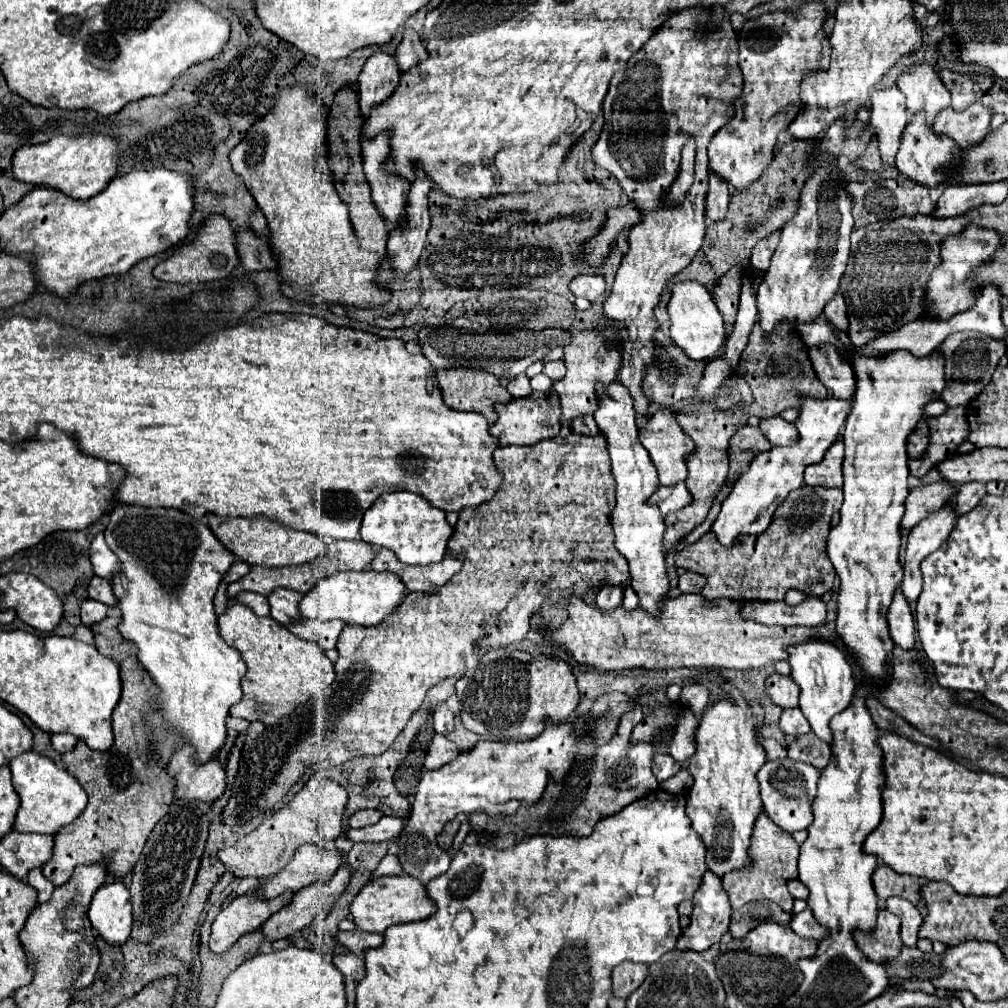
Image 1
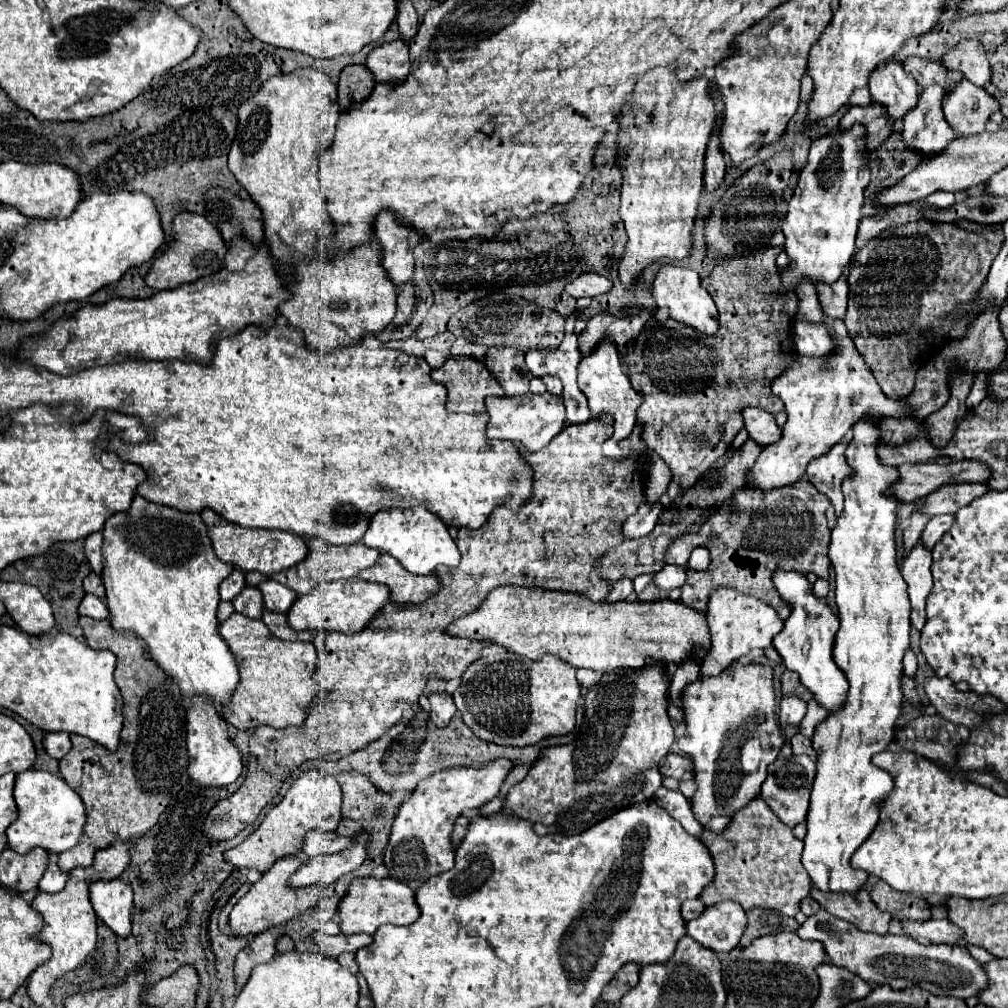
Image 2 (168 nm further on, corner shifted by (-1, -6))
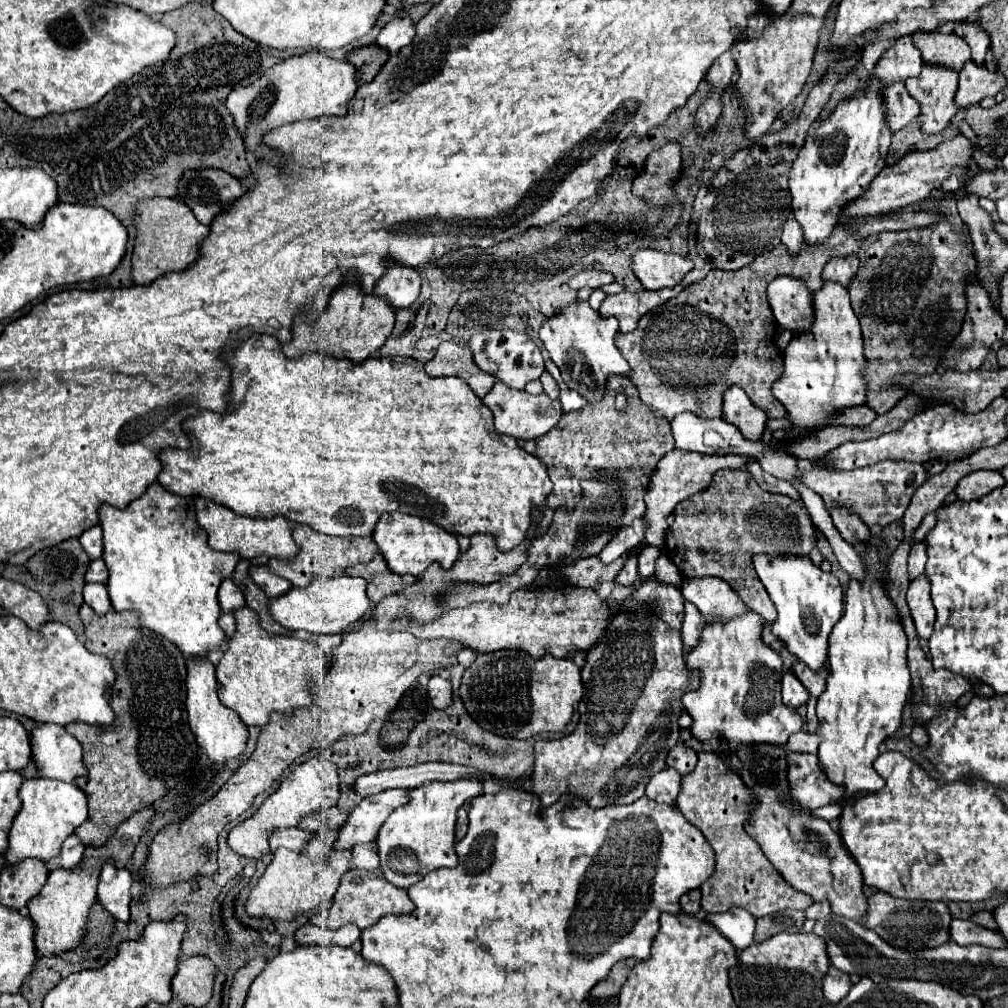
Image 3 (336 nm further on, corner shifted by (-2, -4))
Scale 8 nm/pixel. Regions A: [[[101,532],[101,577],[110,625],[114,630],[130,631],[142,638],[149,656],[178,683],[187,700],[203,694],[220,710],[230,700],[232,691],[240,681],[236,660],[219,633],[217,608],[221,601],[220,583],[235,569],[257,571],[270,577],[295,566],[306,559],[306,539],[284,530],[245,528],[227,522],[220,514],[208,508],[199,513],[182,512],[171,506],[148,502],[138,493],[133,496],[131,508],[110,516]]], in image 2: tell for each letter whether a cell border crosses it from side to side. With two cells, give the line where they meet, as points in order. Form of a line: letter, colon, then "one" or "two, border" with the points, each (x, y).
A: two, border (199, 513), (207, 528), (207, 536), (213, 551), (223, 561), (232, 564), (235, 568)

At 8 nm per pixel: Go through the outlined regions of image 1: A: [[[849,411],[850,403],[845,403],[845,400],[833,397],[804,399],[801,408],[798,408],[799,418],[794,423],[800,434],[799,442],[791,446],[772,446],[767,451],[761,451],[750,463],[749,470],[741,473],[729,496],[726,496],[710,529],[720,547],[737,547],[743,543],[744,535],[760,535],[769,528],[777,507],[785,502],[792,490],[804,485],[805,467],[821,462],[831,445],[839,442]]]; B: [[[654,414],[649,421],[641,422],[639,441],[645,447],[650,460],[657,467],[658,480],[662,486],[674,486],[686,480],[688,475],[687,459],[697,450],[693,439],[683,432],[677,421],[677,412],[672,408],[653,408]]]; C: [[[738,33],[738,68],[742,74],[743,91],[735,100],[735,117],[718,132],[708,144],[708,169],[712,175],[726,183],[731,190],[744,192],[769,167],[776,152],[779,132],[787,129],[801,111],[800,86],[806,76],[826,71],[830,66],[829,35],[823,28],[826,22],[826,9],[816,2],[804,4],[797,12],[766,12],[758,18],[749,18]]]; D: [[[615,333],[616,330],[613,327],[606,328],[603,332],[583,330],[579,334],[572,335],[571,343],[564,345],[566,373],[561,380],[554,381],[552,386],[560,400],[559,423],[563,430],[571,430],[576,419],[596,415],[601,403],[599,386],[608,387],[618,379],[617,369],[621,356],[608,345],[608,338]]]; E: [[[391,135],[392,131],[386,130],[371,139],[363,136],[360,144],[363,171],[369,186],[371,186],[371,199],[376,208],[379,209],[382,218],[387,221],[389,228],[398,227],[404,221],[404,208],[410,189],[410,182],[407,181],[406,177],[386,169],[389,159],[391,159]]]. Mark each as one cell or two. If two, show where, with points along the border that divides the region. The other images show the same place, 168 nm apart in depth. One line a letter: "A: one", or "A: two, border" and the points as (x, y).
A: one
B: one
C: one
D: one
E: one

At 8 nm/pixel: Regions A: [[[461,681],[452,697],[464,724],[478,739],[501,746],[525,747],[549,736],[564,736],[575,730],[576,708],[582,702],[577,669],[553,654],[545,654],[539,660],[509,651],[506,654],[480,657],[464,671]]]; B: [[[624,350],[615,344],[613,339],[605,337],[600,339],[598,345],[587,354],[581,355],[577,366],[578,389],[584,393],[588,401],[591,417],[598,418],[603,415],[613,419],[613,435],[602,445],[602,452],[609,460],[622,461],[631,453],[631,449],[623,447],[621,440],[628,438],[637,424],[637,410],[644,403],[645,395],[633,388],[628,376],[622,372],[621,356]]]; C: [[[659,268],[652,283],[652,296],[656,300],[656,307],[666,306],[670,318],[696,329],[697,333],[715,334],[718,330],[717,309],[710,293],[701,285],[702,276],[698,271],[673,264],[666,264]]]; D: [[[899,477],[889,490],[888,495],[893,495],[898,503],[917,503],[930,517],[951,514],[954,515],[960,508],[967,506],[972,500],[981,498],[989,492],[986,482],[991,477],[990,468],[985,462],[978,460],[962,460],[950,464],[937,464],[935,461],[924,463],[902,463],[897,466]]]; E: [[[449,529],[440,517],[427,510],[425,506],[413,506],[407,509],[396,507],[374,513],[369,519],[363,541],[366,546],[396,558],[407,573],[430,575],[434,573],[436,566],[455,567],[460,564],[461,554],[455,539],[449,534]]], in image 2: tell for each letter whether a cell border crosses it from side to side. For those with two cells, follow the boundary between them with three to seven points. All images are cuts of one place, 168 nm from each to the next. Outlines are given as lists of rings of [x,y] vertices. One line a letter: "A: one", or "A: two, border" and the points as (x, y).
A: one
B: one
C: one
D: two, border (985, 482), (978, 480), (975, 482), (959, 481), (946, 483), (930, 492), (920, 502)
E: one

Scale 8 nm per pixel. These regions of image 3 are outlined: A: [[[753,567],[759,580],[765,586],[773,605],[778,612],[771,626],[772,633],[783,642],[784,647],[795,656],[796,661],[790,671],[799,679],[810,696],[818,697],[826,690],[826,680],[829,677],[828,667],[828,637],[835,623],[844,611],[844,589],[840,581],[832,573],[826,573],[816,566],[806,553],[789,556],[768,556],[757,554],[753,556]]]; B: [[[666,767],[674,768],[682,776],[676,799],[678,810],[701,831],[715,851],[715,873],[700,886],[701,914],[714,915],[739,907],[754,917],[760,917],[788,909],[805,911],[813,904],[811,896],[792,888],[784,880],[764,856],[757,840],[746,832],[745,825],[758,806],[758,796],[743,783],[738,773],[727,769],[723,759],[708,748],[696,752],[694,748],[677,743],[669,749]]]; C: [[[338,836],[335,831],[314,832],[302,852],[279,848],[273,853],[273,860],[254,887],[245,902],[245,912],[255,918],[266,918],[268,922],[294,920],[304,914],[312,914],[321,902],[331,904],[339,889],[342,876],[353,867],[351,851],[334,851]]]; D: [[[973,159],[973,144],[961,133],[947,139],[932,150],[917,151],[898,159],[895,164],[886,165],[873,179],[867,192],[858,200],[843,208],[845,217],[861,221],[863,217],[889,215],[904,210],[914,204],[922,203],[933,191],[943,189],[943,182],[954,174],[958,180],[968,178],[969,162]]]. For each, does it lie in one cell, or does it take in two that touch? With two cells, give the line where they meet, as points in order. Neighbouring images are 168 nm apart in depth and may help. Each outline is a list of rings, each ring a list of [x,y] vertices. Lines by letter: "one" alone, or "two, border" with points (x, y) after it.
A: two, border (796, 661), (800, 660), (815, 670), (826, 668)
B: two, border (698, 752), (697, 761), (693, 769), (682, 777)
C: one
D: one

